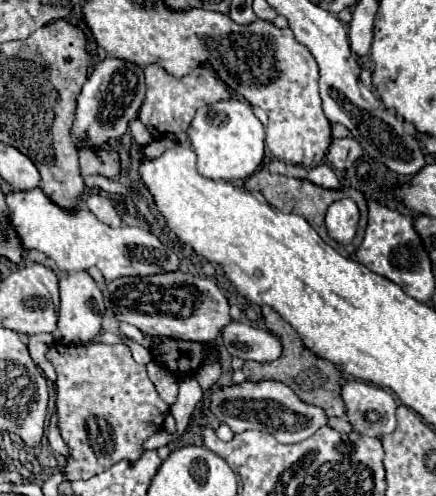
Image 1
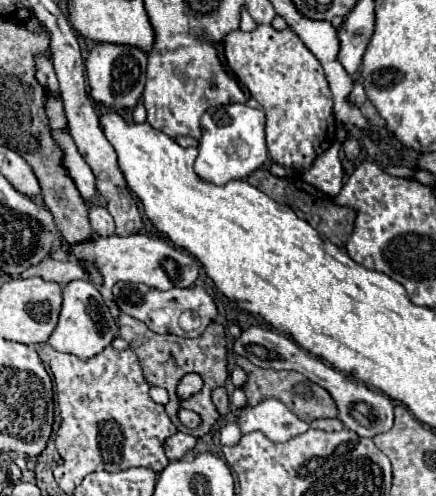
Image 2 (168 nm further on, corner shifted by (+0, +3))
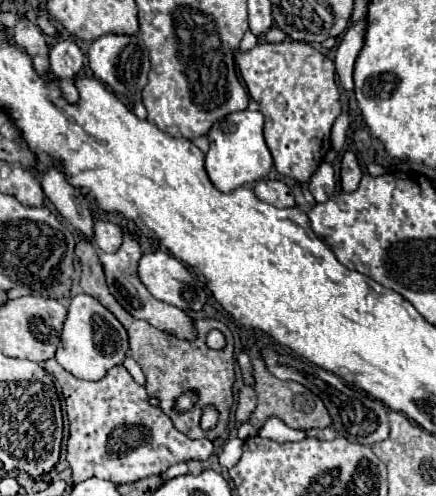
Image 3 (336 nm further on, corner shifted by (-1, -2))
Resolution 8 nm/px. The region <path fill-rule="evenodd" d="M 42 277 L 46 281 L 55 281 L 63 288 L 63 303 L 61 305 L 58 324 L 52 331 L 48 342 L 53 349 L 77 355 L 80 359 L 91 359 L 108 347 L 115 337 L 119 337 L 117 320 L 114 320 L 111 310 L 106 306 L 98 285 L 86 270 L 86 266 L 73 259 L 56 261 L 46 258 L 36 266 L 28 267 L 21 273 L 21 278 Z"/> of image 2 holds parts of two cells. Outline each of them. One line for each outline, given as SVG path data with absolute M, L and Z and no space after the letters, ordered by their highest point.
M46 258L36 266L28 267L21 273L21 278L42 277L46 281L55 281L58 285L66 285L74 280L91 280L86 266L73 259L69 261L56 261L55 259Z
M74 280L63 288L63 303L61 305L58 324L52 331L48 342L53 349L77 355L80 359L91 359L108 347L115 337L119 337L117 320L114 320L111 310L106 306L98 285L91 280Z

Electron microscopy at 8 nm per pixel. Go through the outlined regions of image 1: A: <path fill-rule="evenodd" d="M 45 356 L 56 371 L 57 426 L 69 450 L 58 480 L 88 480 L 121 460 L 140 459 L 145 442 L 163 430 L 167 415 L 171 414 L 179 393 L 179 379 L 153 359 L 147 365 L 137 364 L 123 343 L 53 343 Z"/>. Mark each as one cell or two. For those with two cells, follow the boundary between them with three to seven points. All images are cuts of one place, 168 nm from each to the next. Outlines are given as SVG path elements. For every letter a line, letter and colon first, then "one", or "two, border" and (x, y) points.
A: two, border (146, 365), (145, 368), (148, 376), (157, 394), (170, 407)

